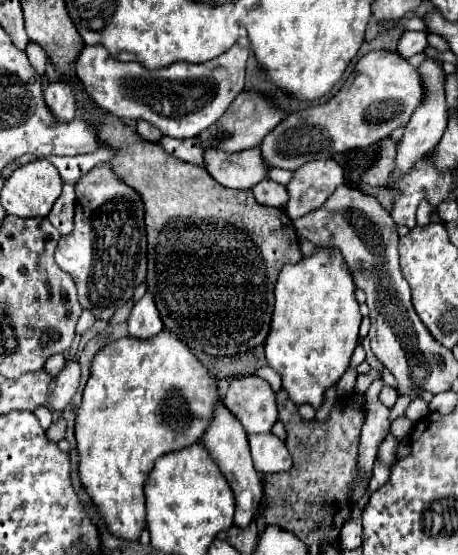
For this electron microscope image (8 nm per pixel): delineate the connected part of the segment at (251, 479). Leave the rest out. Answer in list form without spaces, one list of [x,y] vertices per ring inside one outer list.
[[[222,404],[216,406],[216,416],[214,416],[212,424],[208,426],[208,430],[204,434],[204,446],[208,448],[210,456],[218,464],[220,472],[230,482],[230,488],[232,488],[232,492],[236,496],[236,516],[234,516],[234,524],[238,528],[246,528],[252,522],[254,510],[260,504],[260,498],[262,498],[262,482],[260,482],[258,472],[252,466],[252,456],[250,456],[250,450],[248,450],[248,436],[244,432],[244,428],[240,426],[240,422],[236,422],[236,418],[230,414],[230,410],[226,410]]]

